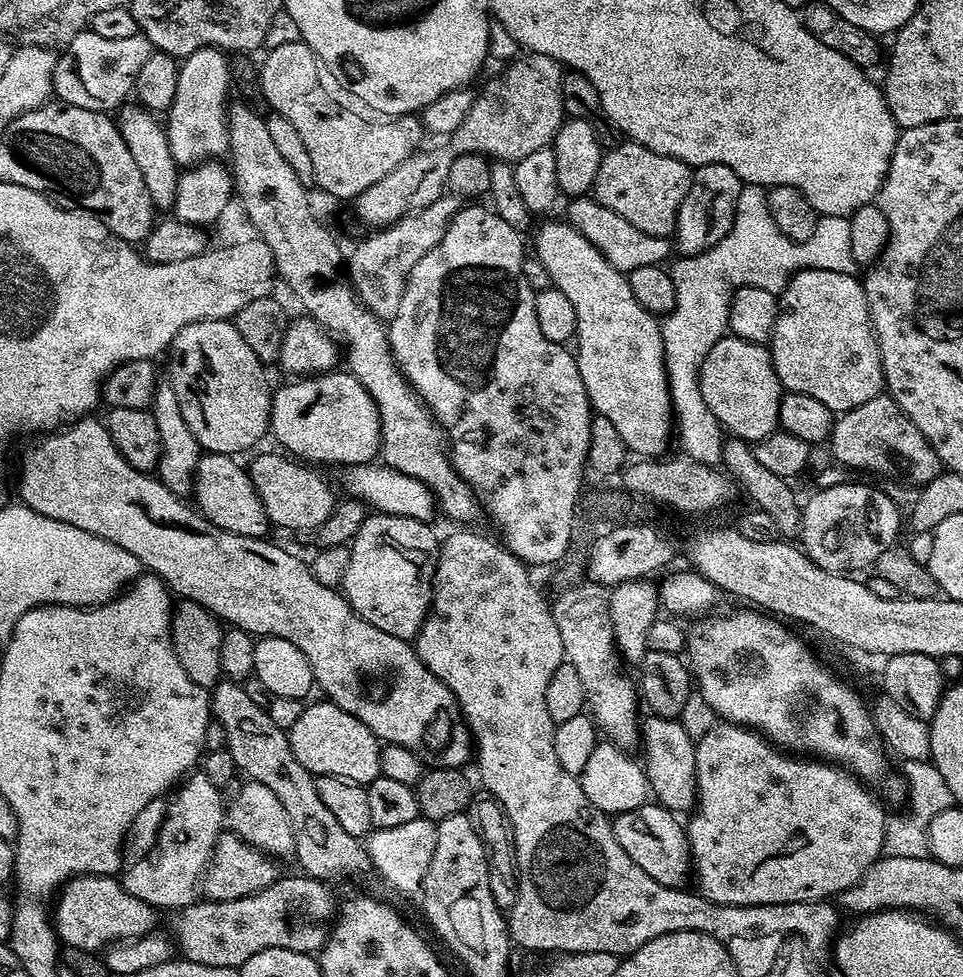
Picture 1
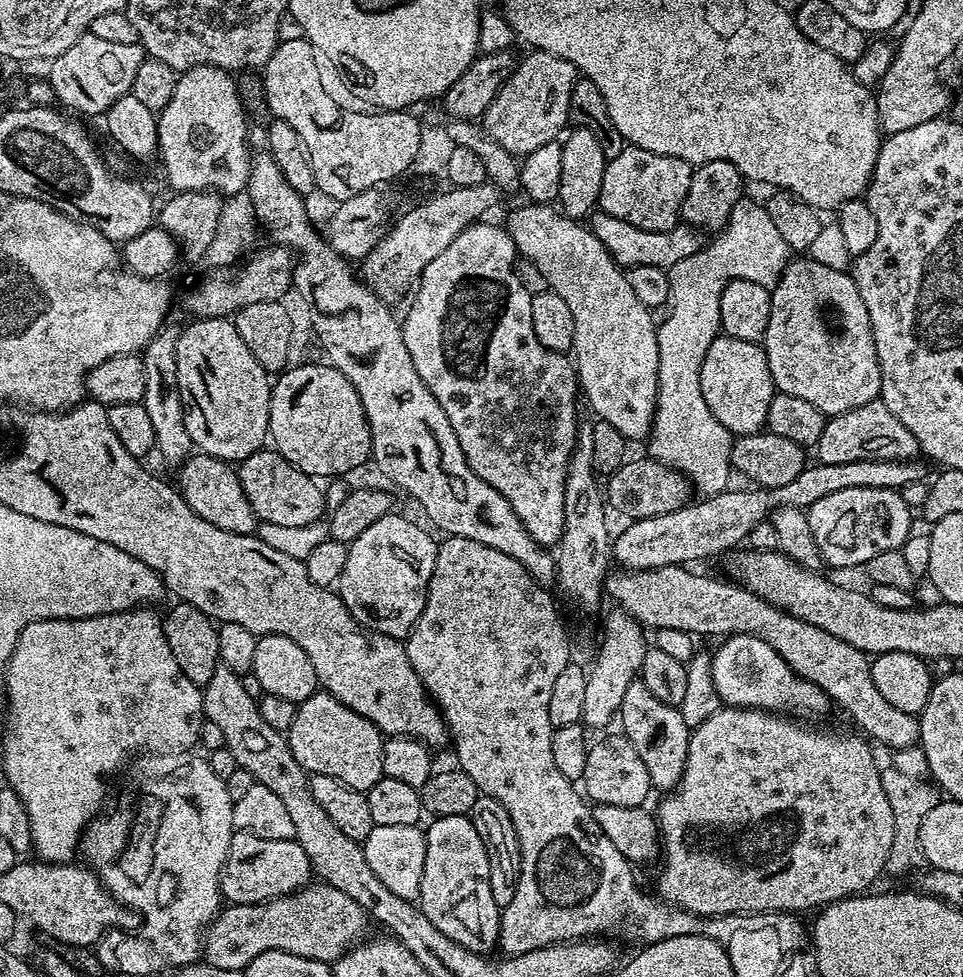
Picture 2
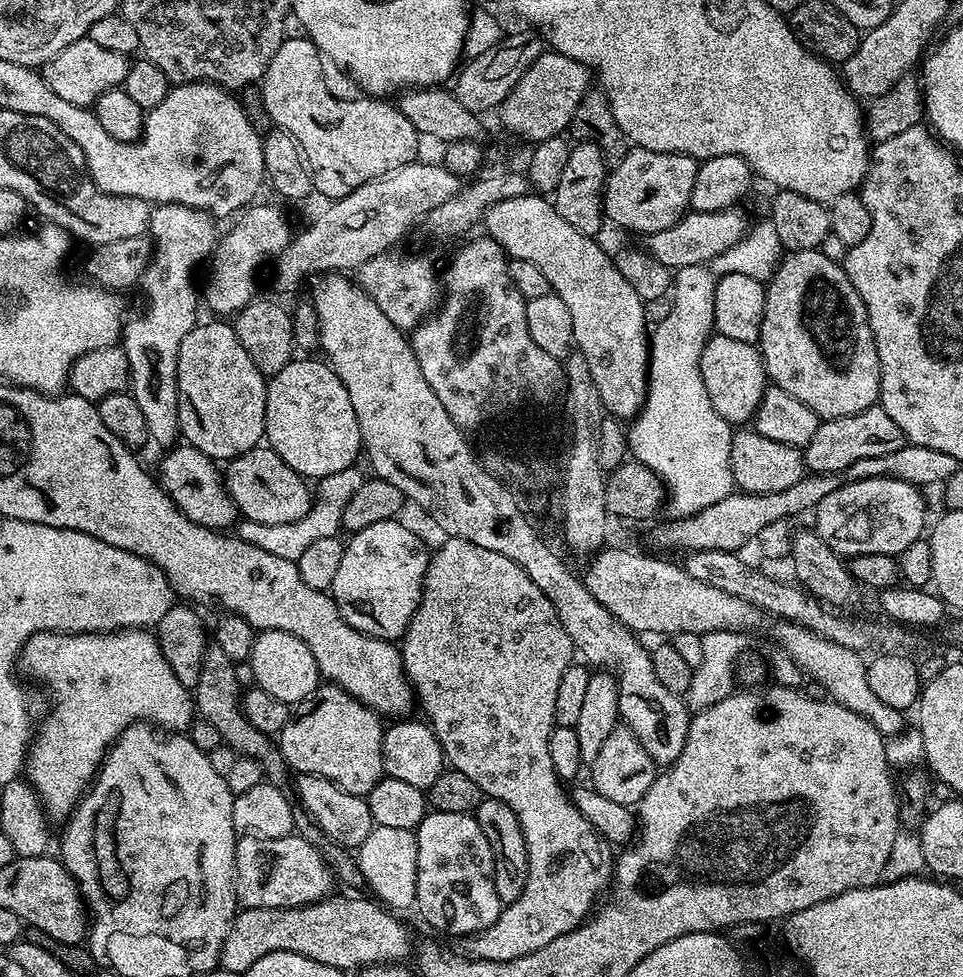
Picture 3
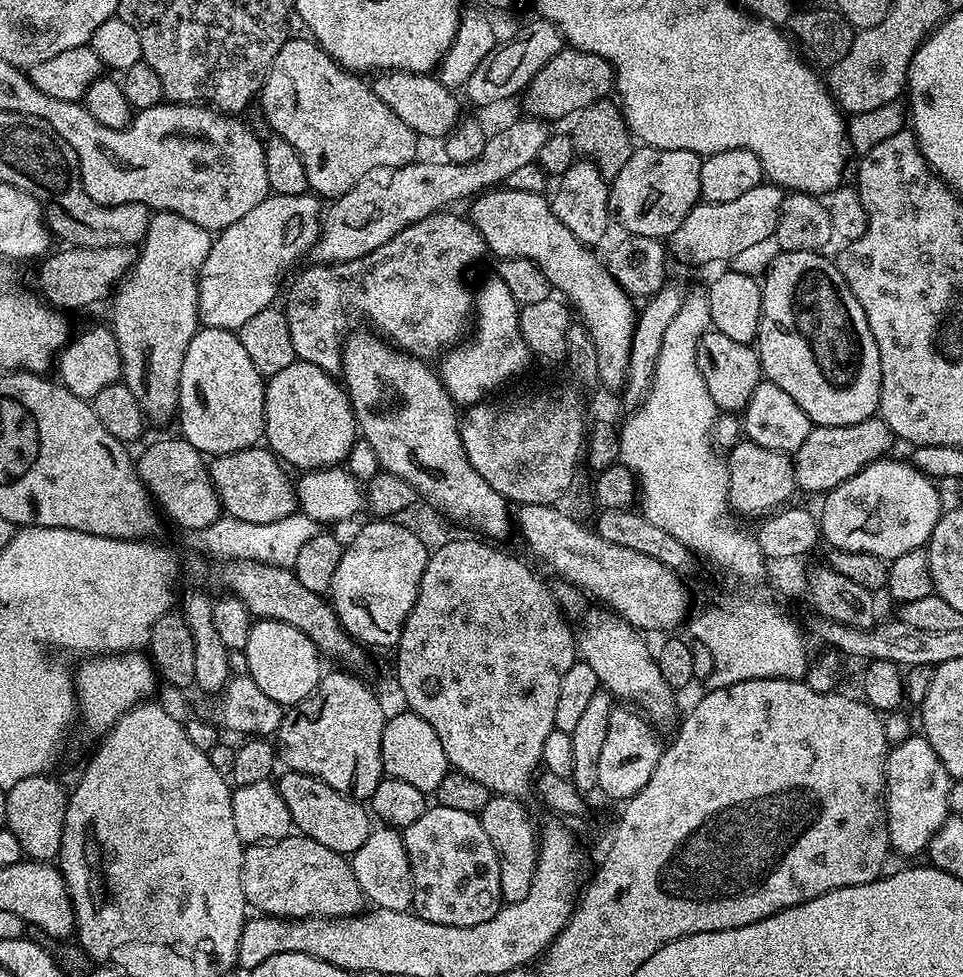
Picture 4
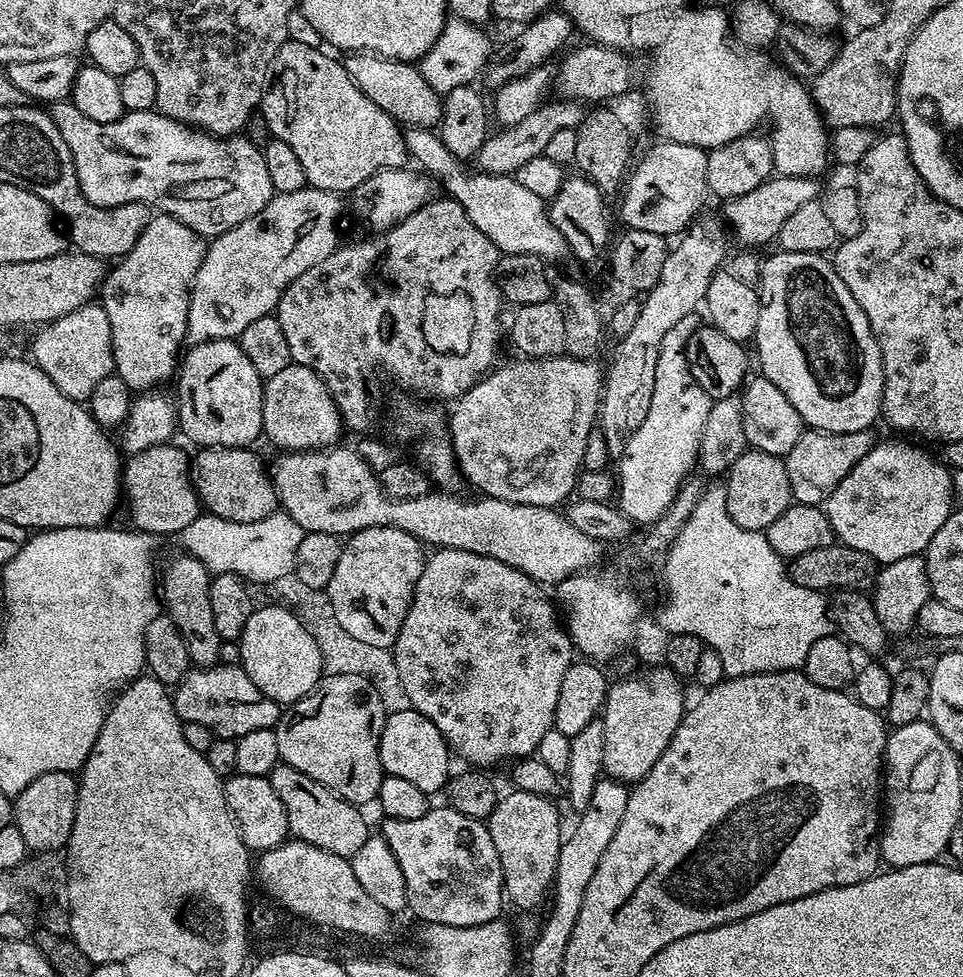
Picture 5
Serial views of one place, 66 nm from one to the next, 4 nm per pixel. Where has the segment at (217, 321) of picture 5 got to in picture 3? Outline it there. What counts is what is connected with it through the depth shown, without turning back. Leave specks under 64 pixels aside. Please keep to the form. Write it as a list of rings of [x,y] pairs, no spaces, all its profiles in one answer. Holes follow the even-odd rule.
[[[256,202],[251,205],[235,221],[236,225],[229,230],[228,233],[219,237],[218,243],[210,257],[210,265],[212,264],[212,273],[208,276],[208,289],[203,289],[202,300],[208,303],[208,308],[220,318],[228,318],[248,305],[257,295],[256,292],[256,275],[260,272],[260,267],[264,263],[275,261],[282,250],[286,250],[288,244],[292,243],[294,239],[294,231],[288,225],[288,220],[284,217],[284,212],[280,208],[275,208],[272,204],[260,204]]]

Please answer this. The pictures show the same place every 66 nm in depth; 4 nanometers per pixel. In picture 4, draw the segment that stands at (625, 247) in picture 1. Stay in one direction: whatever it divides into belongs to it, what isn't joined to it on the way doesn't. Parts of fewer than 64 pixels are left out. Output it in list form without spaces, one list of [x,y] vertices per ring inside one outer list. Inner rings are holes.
[[[762,182],[754,186],[754,190],[746,190],[746,194],[730,202],[697,202],[690,214],[686,214],[682,226],[678,226],[678,230],[674,230],[670,237],[671,255],[676,255],[688,264],[712,264],[715,260],[735,261],[742,250],[776,235],[778,214],[782,210],[785,195],[785,189],[779,184]]]

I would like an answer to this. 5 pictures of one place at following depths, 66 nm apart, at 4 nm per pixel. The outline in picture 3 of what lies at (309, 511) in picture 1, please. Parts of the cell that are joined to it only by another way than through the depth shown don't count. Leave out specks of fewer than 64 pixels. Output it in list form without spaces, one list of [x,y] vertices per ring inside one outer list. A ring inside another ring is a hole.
[[[267,446],[251,448],[246,454],[227,461],[222,475],[226,490],[236,503],[237,513],[246,520],[266,522],[266,526],[298,522],[308,516],[314,503],[314,496],[308,489],[309,481],[286,466],[274,449]]]

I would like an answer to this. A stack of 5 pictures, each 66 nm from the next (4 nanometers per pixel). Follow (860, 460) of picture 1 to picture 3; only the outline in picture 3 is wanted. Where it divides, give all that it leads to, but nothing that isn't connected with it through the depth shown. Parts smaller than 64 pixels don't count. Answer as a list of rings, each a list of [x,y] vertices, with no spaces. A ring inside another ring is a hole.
[[[873,406],[858,414],[850,414],[833,420],[821,419],[818,430],[814,430],[814,438],[804,445],[804,467],[809,473],[841,472],[850,466],[850,462],[858,462],[858,458],[874,458],[878,454],[894,454],[894,450],[902,450],[905,446],[902,430],[898,430],[898,422],[886,414],[886,410]]]

